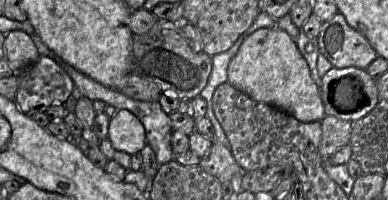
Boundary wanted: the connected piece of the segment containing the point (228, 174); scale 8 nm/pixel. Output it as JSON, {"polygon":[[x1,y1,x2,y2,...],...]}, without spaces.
{"polygon":[[212,139,213,144,206,156,201,158,199,167,214,176,222,184,230,182,242,170,235,161,230,149,222,143]]}

